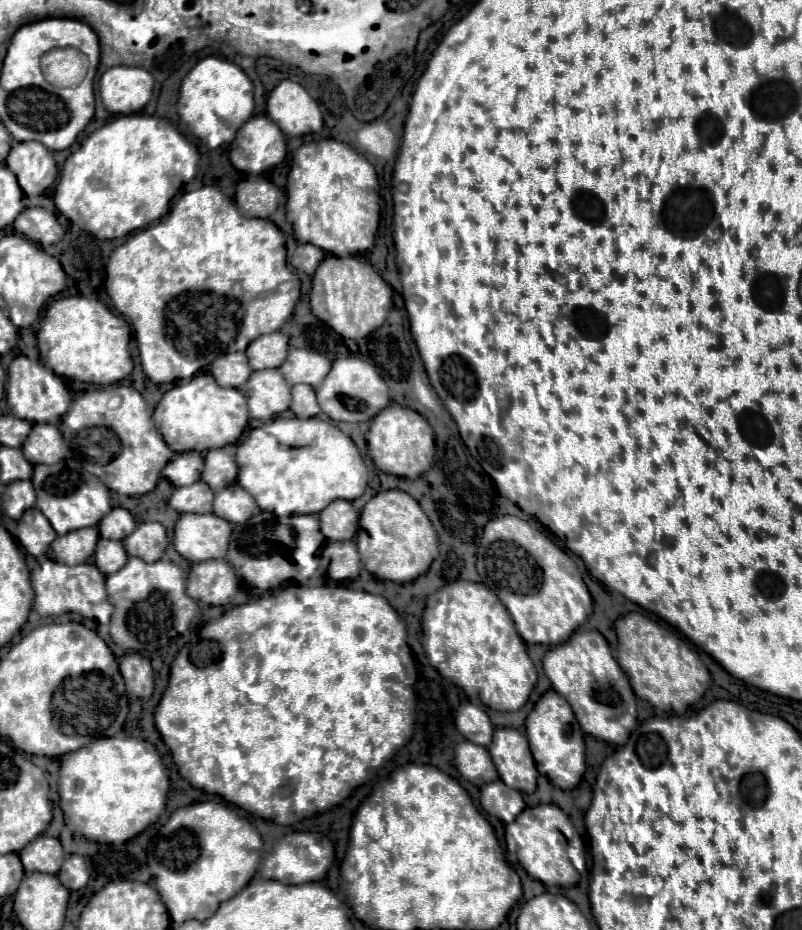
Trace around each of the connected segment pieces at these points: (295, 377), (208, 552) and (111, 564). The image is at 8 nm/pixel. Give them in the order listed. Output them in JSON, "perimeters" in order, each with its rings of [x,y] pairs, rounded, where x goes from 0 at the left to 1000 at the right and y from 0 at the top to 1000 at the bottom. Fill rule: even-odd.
{"perimeters":[[[[365,374],[358,387],[353,389],[353,394],[348,396],[348,400],[353,400],[360,415],[385,413],[390,417],[405,409],[410,398],[413,398],[413,389],[403,381],[393,376],[373,376],[373,374]]],[[[226,553],[218,563],[218,591],[236,604],[281,600],[288,563],[268,553]]],[[[123,581],[118,591],[118,606],[128,617],[141,617],[158,604],[158,594],[148,581]]]]}

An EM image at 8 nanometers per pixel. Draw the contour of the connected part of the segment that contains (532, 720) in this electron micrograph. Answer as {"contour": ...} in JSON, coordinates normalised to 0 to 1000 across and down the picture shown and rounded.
{"contour":[[[692,742],[680,744],[662,763],[662,768],[657,770],[655,785],[670,828],[702,849],[717,847],[729,830],[729,800],[727,800],[727,787],[707,753],[702,753],[702,748],[697,748]]]}

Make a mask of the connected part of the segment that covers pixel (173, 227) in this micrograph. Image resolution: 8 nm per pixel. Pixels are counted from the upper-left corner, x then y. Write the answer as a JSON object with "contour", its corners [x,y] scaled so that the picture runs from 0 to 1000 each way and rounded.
{"contour":[[[253,200],[243,206],[233,206],[228,209],[213,224],[211,232],[206,230],[198,239],[168,249],[153,265],[143,267],[136,284],[133,284],[133,301],[131,301],[131,312],[136,316],[137,323],[141,323],[141,329],[146,331],[148,338],[153,338],[168,355],[168,363],[173,368],[173,385],[176,385],[176,394],[178,400],[183,402],[183,406],[193,413],[208,413],[216,409],[226,409],[226,406],[238,406],[248,396],[261,394],[263,387],[268,387],[276,381],[283,378],[298,378],[305,376],[308,370],[333,357],[345,357],[365,338],[365,331],[373,323],[373,297],[358,288],[358,280],[355,280],[355,254],[353,249],[338,239],[338,237],[325,237],[325,234],[303,234],[298,230],[298,226],[293,224],[293,219],[278,211],[278,206],[271,200]]]}

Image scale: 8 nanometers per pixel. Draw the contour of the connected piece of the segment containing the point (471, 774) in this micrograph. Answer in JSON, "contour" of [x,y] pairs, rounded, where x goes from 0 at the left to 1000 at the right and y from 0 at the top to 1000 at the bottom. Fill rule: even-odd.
{"contour":[[[582,796],[570,800],[567,822],[570,822],[572,832],[590,843],[605,843],[610,839],[615,841],[622,837],[617,830],[617,824],[612,822],[612,813],[610,813],[607,804],[587,800]]]}

